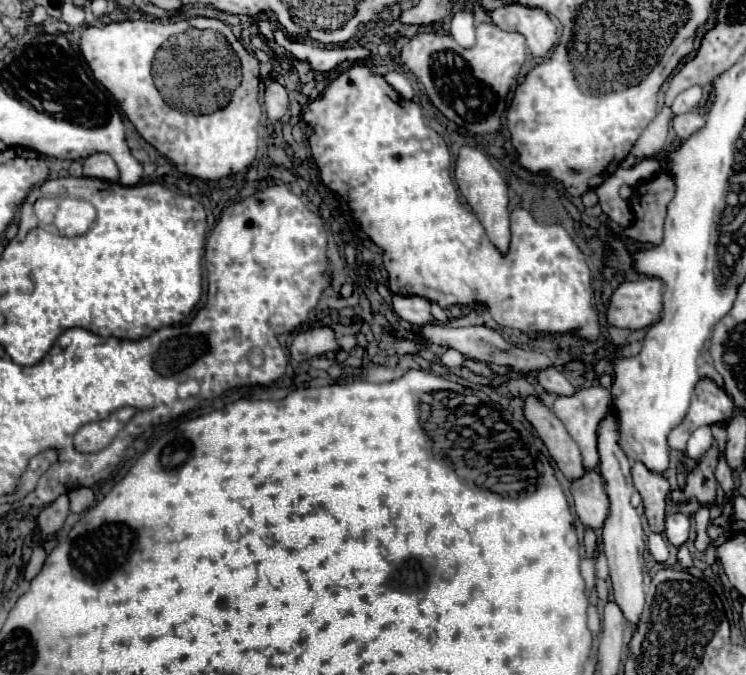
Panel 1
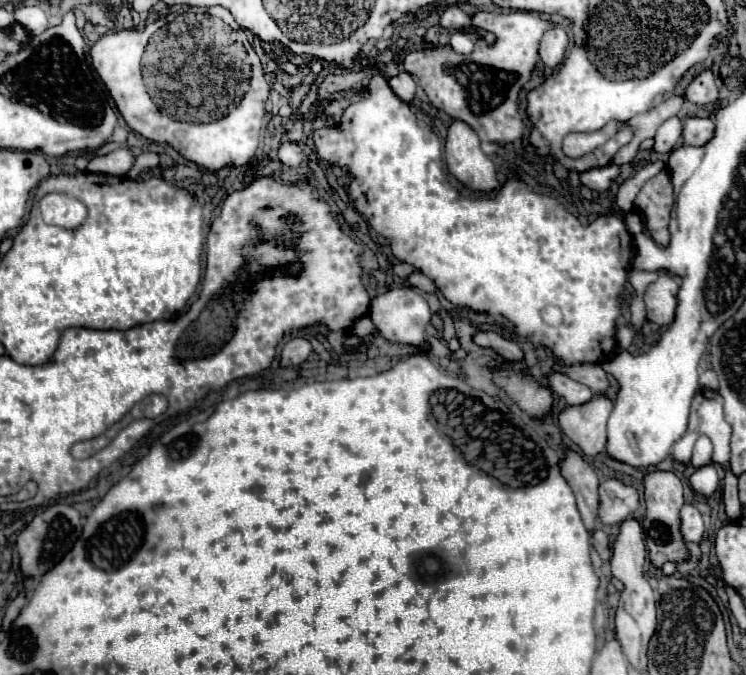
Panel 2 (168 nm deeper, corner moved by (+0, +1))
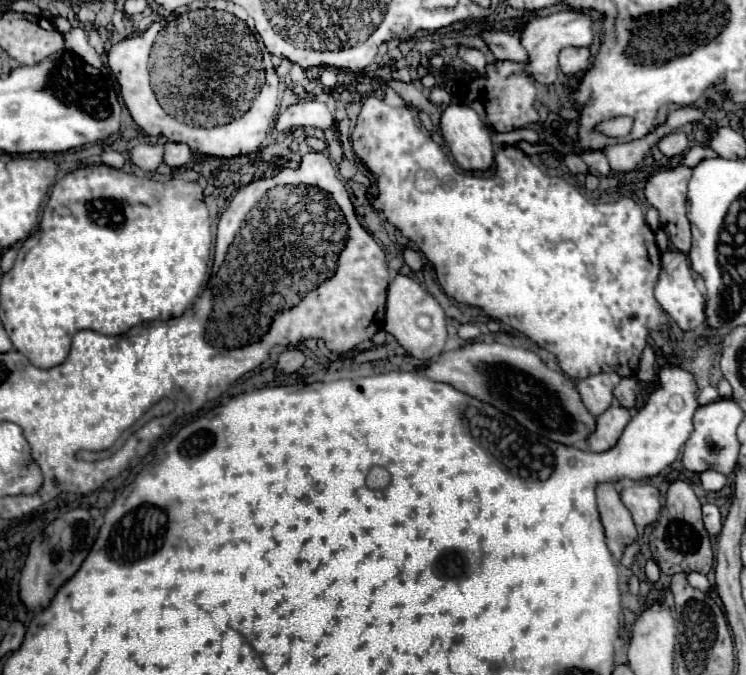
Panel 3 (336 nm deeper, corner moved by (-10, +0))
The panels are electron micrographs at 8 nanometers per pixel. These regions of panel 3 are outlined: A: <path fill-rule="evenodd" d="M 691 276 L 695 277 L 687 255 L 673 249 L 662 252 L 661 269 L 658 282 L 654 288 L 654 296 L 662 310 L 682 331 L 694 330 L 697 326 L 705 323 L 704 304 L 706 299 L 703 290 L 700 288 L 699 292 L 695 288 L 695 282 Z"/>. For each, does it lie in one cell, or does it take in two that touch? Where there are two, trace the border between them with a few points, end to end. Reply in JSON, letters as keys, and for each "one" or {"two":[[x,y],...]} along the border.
{"A":"one"}

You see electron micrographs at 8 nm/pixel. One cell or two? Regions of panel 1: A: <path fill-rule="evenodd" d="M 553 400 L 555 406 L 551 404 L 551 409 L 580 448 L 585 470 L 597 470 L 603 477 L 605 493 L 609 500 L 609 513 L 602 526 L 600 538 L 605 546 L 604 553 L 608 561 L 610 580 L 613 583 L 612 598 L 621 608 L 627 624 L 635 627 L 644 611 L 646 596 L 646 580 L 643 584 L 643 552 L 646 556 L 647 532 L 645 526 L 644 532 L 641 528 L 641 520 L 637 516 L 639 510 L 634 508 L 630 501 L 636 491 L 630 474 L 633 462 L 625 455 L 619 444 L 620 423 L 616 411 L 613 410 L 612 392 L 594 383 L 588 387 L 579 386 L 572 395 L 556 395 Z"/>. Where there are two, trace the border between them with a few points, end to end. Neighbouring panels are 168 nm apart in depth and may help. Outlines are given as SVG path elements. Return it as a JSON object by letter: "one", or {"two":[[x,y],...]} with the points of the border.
{"A":{"two":[[612,410],[599,422],[596,430],[596,446],[599,459],[597,469]]}}

